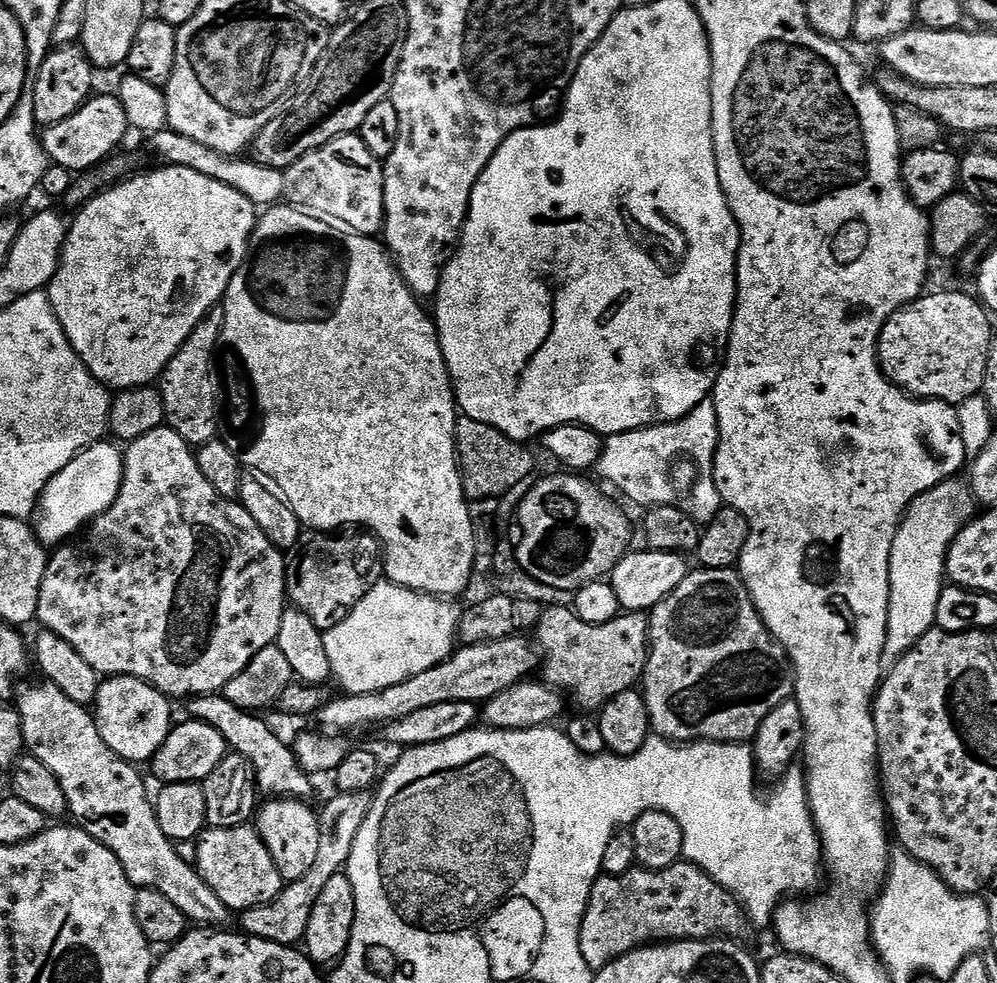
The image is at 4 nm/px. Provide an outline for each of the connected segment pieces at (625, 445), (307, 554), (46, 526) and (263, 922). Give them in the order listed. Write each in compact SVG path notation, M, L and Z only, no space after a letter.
M709 398L702 401L690 414L668 424L654 424L651 428L635 428L621 436L609 436L604 441L598 472L601 472L616 488L621 488L636 504L643 506L674 506L697 522L707 522L720 513L722 501L714 478L716 447L720 441L718 414L714 402Z
M309 531L301 535L300 543L296 545L287 561L284 573L286 574L286 586L288 587L287 599L291 607L302 610L322 630L338 626L347 616L366 598L375 584L382 580L382 545L375 535L367 531L357 531L357 536L344 536L348 534L329 534L326 532Z
M97 442L84 448L64 469L54 474L54 478L50 478L34 516L34 531L41 544L60 546L71 541L77 533L87 529L93 520L110 510L110 506L114 506L118 490L122 490L124 454L119 447L115 448L115 443L108 443Z
M336 792L324 804L324 809L319 809L320 837L318 838L318 855L314 857L314 866L310 871L302 874L300 880L293 880L274 898L274 902L263 904L257 908L248 908L245 912L239 913L239 927L249 936L257 936L270 942L278 942L289 946L296 946L301 943L306 934L306 926L310 922L310 910L314 910L314 902L318 902L318 894L330 882L330 878L341 875L347 869L348 859L354 850L354 838L358 838L358 830L362 830L362 822L366 822L366 814L370 814L373 793L369 792Z

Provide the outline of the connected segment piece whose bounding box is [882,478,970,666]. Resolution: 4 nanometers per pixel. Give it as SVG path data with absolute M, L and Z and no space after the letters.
M960 478L943 480L937 488L924 492L904 513L890 554L890 598L888 625L882 665L900 661L936 623L938 598L946 586L948 551L969 515L970 488Z

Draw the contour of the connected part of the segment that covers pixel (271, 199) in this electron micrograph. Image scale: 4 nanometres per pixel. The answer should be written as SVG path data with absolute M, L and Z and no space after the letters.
M169 128L151 133L150 140L152 140L153 154L161 156L164 159L161 161L196 170L200 174L214 178L215 181L224 182L226 185L234 187L234 190L245 194L246 198L250 198L252 204L258 208L273 207L284 197L285 178L281 169L264 167L256 161L246 158L224 156L218 151L210 150L208 146L204 146L200 142L194 142L192 138L178 135Z

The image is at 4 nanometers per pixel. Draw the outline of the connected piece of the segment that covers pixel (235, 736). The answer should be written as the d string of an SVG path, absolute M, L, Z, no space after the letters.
M213 694L211 696L193 696L187 701L187 715L194 720L201 720L210 726L214 726L214 730L218 730L218 734L222 734L222 738L227 742L229 749L235 755L246 758L246 762L250 762L256 770L256 786L257 789L265 797L268 798L291 798L293 800L307 801L308 795L312 792L313 777L304 771L304 767L298 762L295 751L267 724L264 720L259 720L259 715L251 712L244 712L238 706L234 706L234 702L227 700L222 694Z

